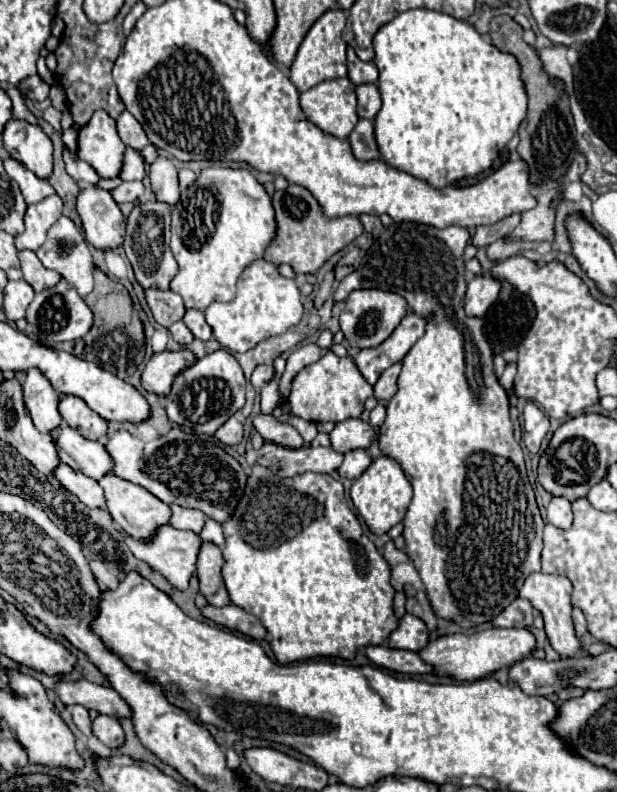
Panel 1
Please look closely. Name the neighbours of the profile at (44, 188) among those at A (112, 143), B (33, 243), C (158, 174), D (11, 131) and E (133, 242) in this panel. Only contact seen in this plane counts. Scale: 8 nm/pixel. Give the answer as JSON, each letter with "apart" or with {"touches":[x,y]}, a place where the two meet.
{"A":"apart","B":{"touches":[41,200]},"C":"apart","D":{"touches":[27,168]},"E":"apart"}

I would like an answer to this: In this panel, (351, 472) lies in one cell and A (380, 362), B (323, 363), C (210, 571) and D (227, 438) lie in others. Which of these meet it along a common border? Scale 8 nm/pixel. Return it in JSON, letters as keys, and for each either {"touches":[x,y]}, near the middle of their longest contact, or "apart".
{"A":"apart","B":"apart","C":"apart","D":"apart"}

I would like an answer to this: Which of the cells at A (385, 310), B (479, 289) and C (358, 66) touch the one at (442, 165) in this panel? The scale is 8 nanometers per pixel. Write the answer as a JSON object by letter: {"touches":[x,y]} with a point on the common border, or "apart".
{"A":"apart","B":"apart","C":{"touches":[377,70]}}

